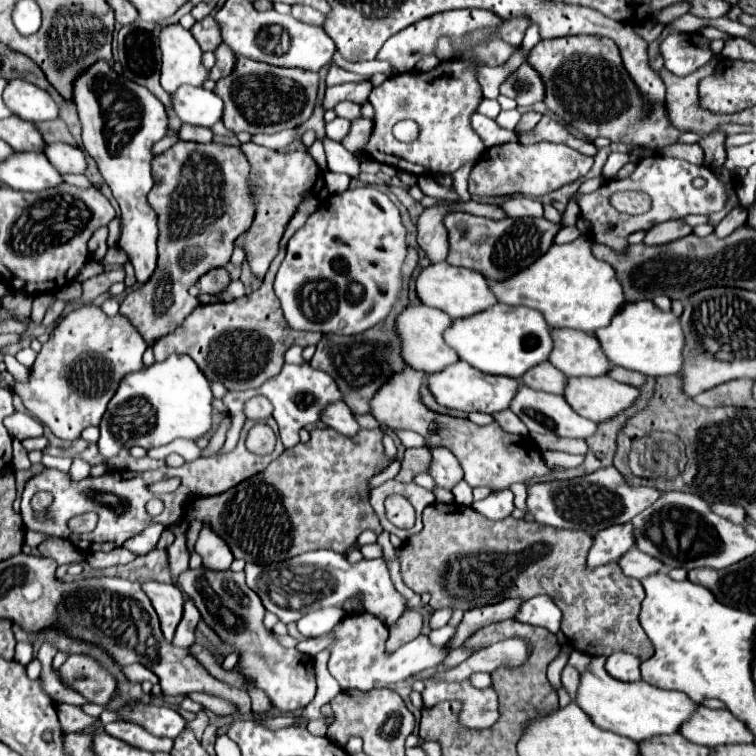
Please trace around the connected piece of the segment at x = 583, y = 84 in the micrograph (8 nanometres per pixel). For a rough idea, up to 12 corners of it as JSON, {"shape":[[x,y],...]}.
{"shape":[[540,41],[546,107],[588,139],[656,151],[684,133],[644,101],[616,43]]}

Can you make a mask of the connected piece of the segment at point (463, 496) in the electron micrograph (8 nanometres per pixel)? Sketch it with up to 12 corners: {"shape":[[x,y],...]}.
{"shape":[[458,483],[452,493],[456,503],[472,505],[472,487]]}

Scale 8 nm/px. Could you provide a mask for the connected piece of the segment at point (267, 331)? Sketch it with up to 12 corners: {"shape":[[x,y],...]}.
{"shape":[[286,247],[254,293],[198,305],[152,345],[190,355],[208,381],[256,389],[292,345],[272,285]]}

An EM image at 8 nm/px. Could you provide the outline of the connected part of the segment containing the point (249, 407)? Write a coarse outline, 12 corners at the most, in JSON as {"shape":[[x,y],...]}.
{"shape":[[256,395],[244,403],[246,419],[266,421],[272,403]]}

